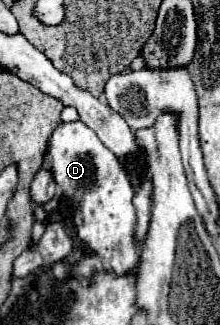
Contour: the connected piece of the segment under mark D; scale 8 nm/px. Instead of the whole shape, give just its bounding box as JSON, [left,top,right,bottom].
[46,121,140,279]

